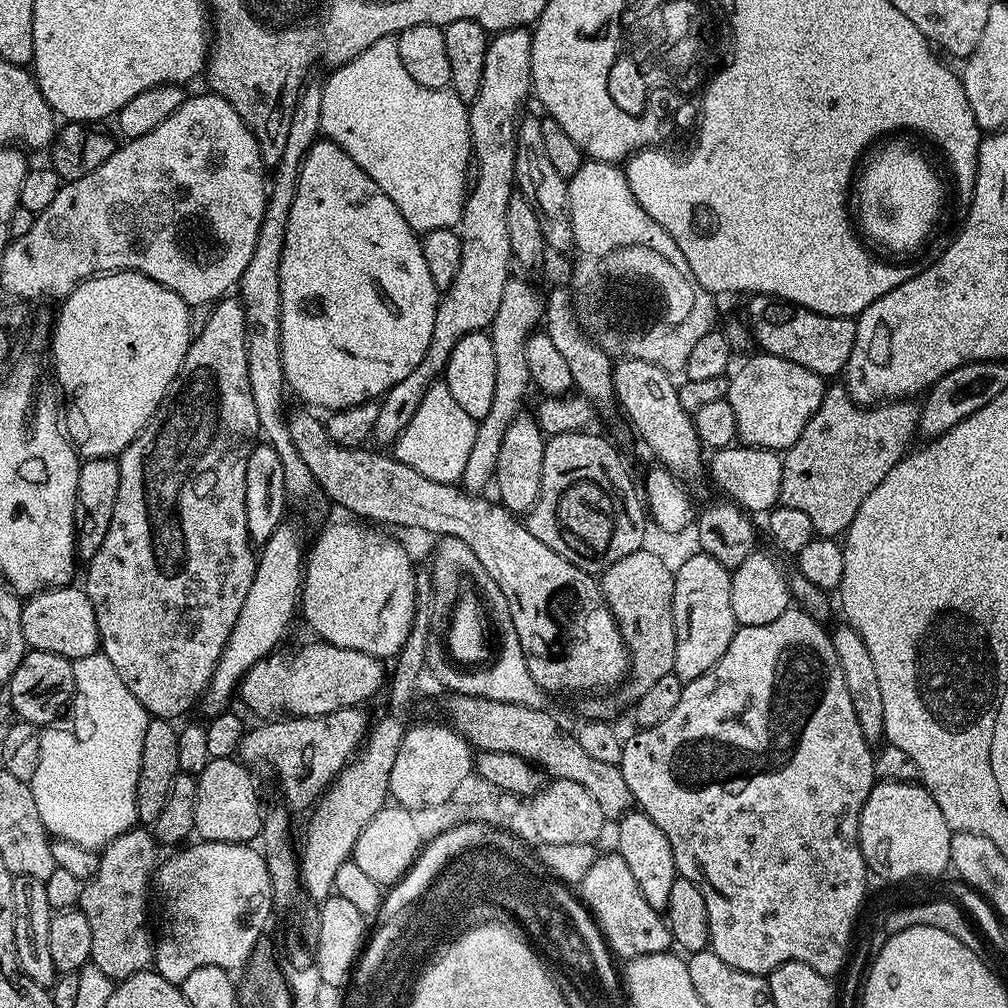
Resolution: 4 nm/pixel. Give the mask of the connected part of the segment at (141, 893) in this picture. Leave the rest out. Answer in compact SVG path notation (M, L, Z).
M134 826L129 832L123 832L118 838L114 838L114 842L110 842L99 853L100 865L95 874L92 875L92 879L84 884L84 889L80 895L79 909L86 914L86 922L90 922L90 954L92 955L90 964L91 967L96 967L106 979L112 980L111 982L119 982L130 978L134 974L145 971L153 963L154 960L154 928L148 925L148 896L150 900L150 889L154 884L154 877L158 865L161 863L162 855L161 845L158 843L155 835L147 827Z

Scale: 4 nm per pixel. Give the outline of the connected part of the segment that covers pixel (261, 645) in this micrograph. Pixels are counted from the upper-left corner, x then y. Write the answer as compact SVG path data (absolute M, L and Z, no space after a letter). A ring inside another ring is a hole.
M291 522L279 524L270 534L268 540L263 541L259 549L256 562L256 573L254 582L250 582L250 594L246 594L246 602L242 602L242 610L238 610L238 622L234 622L234 630L230 632L230 638L220 655L218 666L208 683L208 689L204 691L202 697L202 708L208 711L209 717L217 716L218 713L225 711L229 707L228 699L233 699L238 685L243 680L245 674L254 667L258 660L265 656L271 656L277 651L276 643L284 636L284 631L288 628L288 623L292 620L292 614L298 610L298 601L302 591L302 579L304 576L303 567L305 565L306 548L300 545L300 528Z

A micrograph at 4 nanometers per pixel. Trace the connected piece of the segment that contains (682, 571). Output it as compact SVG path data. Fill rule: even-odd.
M693 551L693 556L688 556L674 572L674 602L672 603L672 617L674 618L674 666L678 679L685 682L706 674L726 654L726 646L734 638L738 627L734 618L734 602L732 601L732 572L718 558L710 558L704 552Z

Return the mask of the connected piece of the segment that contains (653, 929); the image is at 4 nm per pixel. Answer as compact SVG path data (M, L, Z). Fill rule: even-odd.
M609 852L609 856L597 855L594 866L586 870L578 885L579 899L591 912L605 944L617 957L623 958L669 951L673 943L667 919L642 898L642 890L638 890L638 882L634 882L634 874L630 874L626 862L622 862L620 853Z

